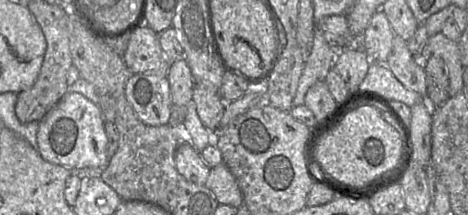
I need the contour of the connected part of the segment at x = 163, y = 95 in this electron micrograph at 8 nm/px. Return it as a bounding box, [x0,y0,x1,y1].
[124,73,172,126]

